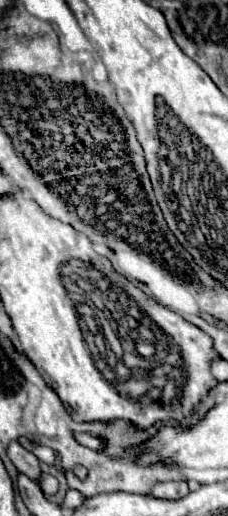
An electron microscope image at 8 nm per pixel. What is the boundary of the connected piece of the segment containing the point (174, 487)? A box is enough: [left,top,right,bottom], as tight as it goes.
[151,481,189,499]

